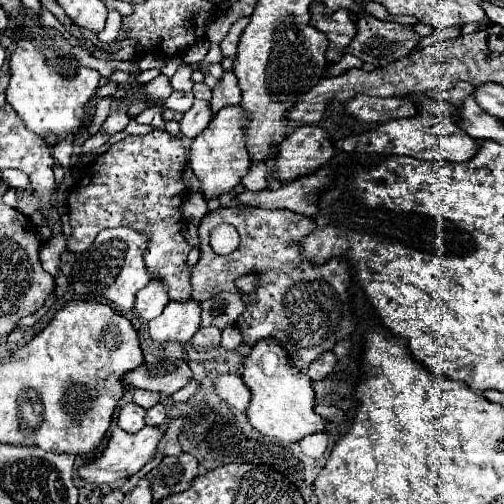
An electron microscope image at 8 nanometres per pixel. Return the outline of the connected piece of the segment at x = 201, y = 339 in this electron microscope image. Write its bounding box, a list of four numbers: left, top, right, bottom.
[191,327,221,347]

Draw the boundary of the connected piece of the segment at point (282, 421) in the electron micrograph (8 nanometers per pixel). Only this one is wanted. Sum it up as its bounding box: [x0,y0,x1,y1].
[241,339,327,443]

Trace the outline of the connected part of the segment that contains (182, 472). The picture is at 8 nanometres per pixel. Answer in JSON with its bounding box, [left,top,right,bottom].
[147,453,197,503]

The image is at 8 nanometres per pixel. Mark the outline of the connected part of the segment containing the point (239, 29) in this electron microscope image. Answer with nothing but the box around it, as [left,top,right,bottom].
[219,17,249,59]

